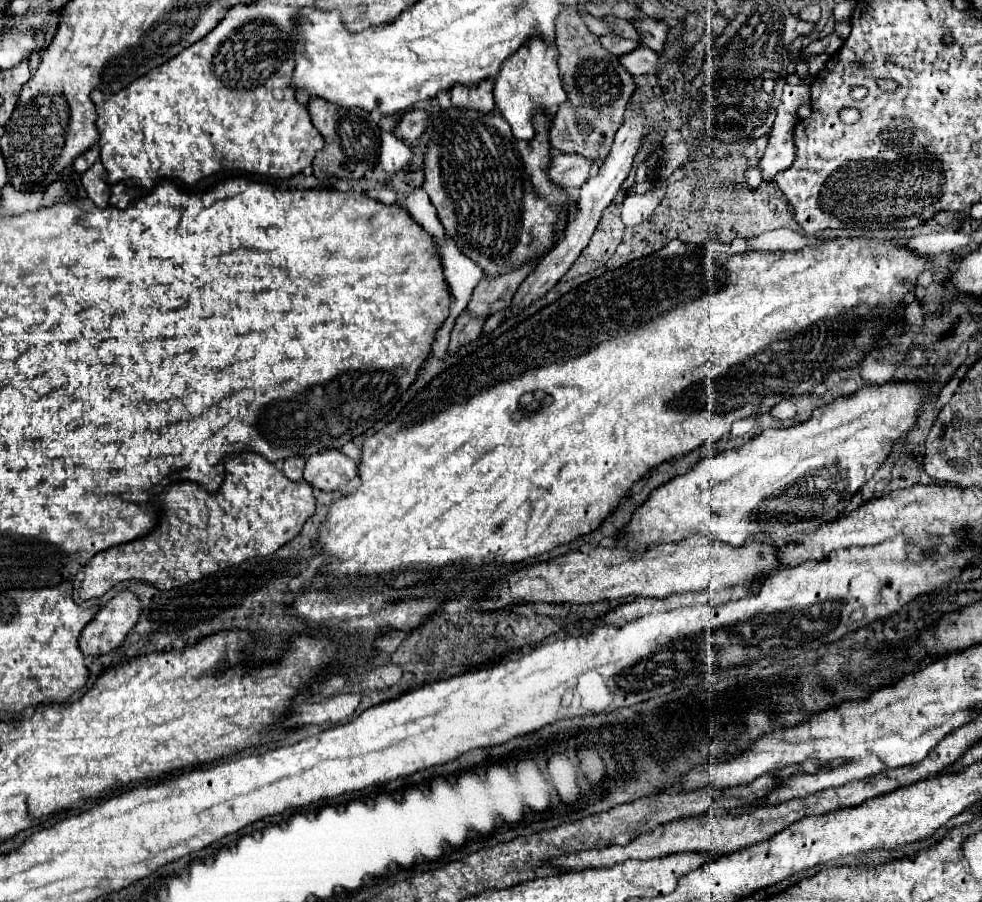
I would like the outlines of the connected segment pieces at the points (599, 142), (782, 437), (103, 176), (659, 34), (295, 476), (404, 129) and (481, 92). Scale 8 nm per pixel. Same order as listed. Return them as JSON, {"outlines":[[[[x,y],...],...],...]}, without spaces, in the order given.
{"outlines":[[[[561,14],[557,30],[559,70],[567,92],[567,102],[553,118],[549,142],[555,152],[579,154],[599,166],[609,156],[613,136],[623,124],[627,104],[635,92],[635,82],[633,76],[621,66],[619,58],[603,50],[599,36],[591,34],[577,14]]],[[[909,382],[863,388],[849,398],[837,398],[833,404],[815,410],[813,416],[803,424],[785,430],[765,430],[741,448],[725,450],[717,456],[699,460],[689,472],[685,472],[683,476],[675,476],[673,480],[651,492],[649,500],[641,508],[637,508],[631,522],[625,526],[623,534],[627,538],[623,546],[635,552],[653,546],[655,542],[677,542],[679,538],[687,538],[687,534],[693,532],[705,532],[711,540],[723,540],[727,544],[741,546],[747,540],[739,536],[723,536],[723,528],[727,528],[729,522],[749,514],[757,514],[763,520],[821,518],[819,522],[841,516],[851,496],[873,476],[879,464],[891,452],[891,446],[907,430],[911,430],[917,420],[919,404],[927,396],[927,392],[929,388],[921,388]]],[[[95,162],[95,166],[91,166],[91,170],[87,170],[81,176],[81,182],[83,182],[89,198],[95,202],[95,206],[107,208],[109,198],[111,198],[111,186],[107,182],[107,170],[103,168],[103,164]]],[[[643,18],[643,20],[635,20],[633,26],[637,26],[639,34],[643,34],[643,44],[645,46],[649,46],[655,52],[665,50],[667,34],[669,34],[669,26],[665,22],[655,22],[655,20]]],[[[291,456],[291,458],[283,460],[281,468],[283,468],[283,474],[289,474],[291,480],[301,480],[303,478],[303,464],[305,464],[305,458]]],[[[409,110],[403,116],[403,120],[399,122],[399,126],[393,130],[393,134],[405,142],[411,142],[425,132],[427,124],[429,124],[429,112],[427,110]]],[[[479,82],[479,86],[471,86],[471,90],[463,90],[463,86],[455,86],[455,90],[451,90],[451,104],[453,108],[491,114],[491,110],[495,110],[491,90],[493,90],[493,82]]]]}

